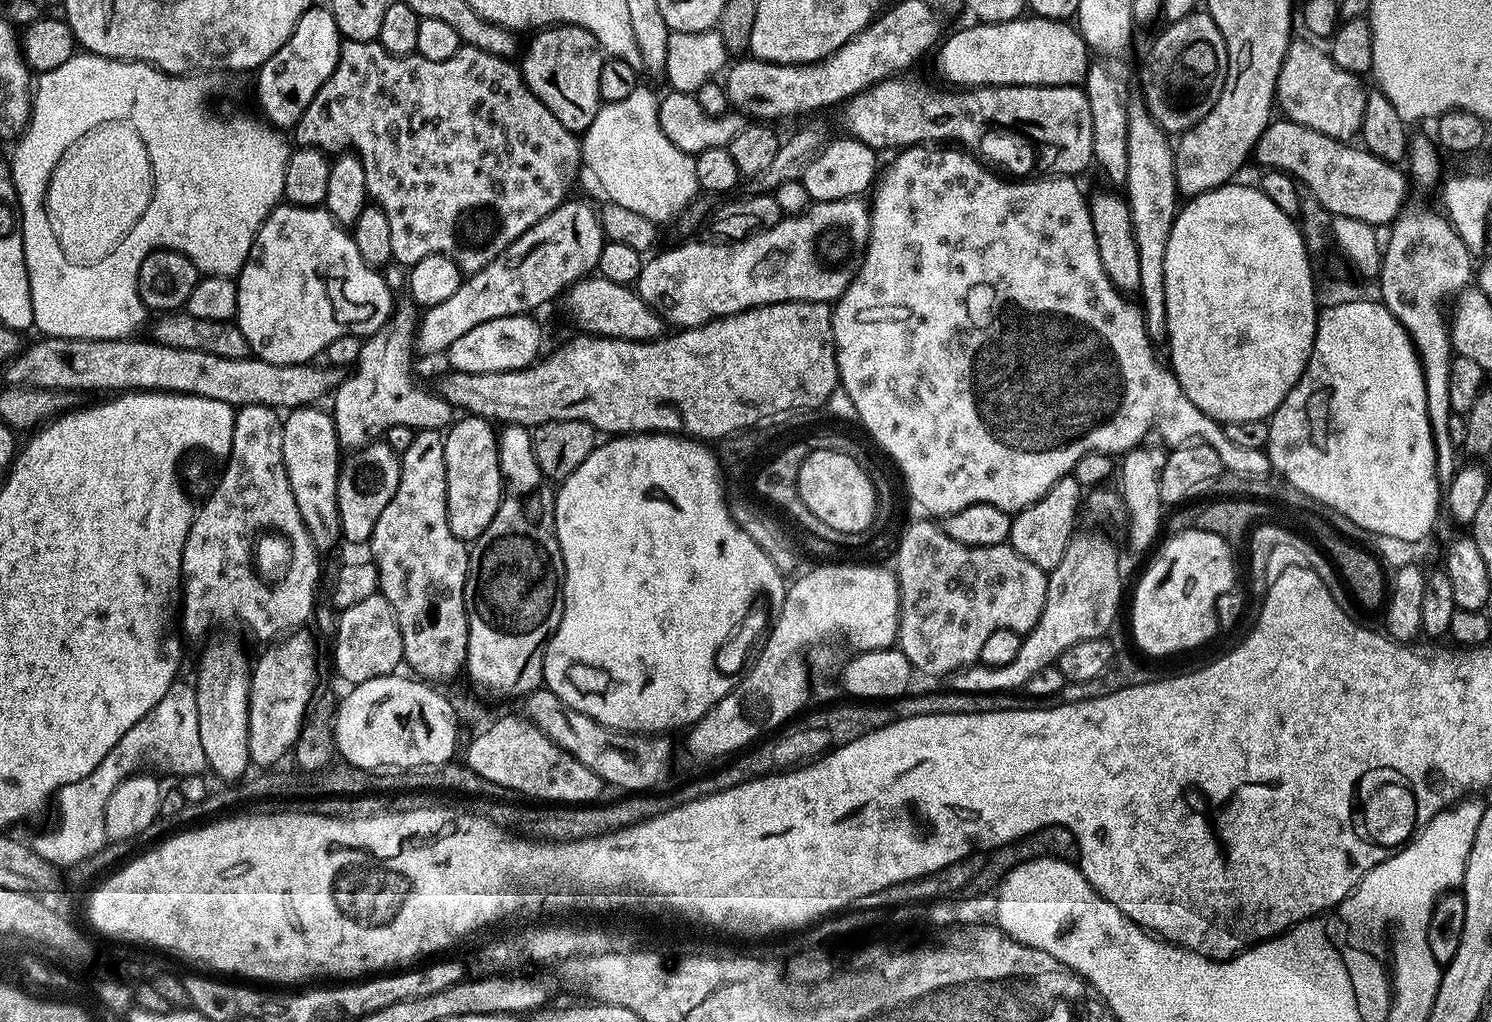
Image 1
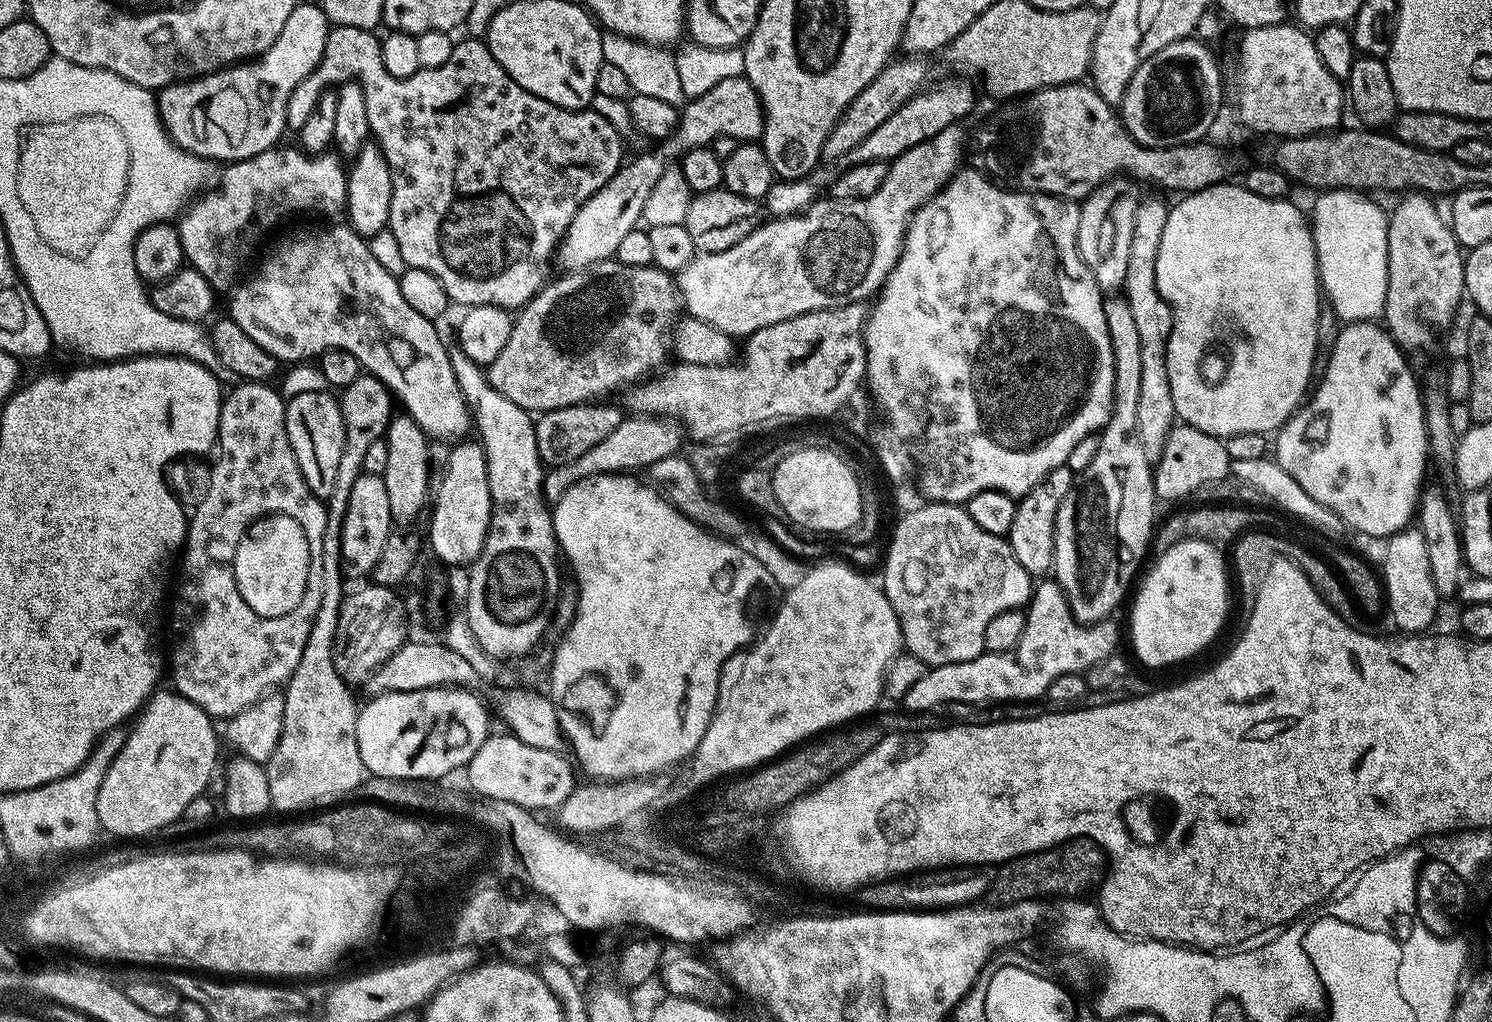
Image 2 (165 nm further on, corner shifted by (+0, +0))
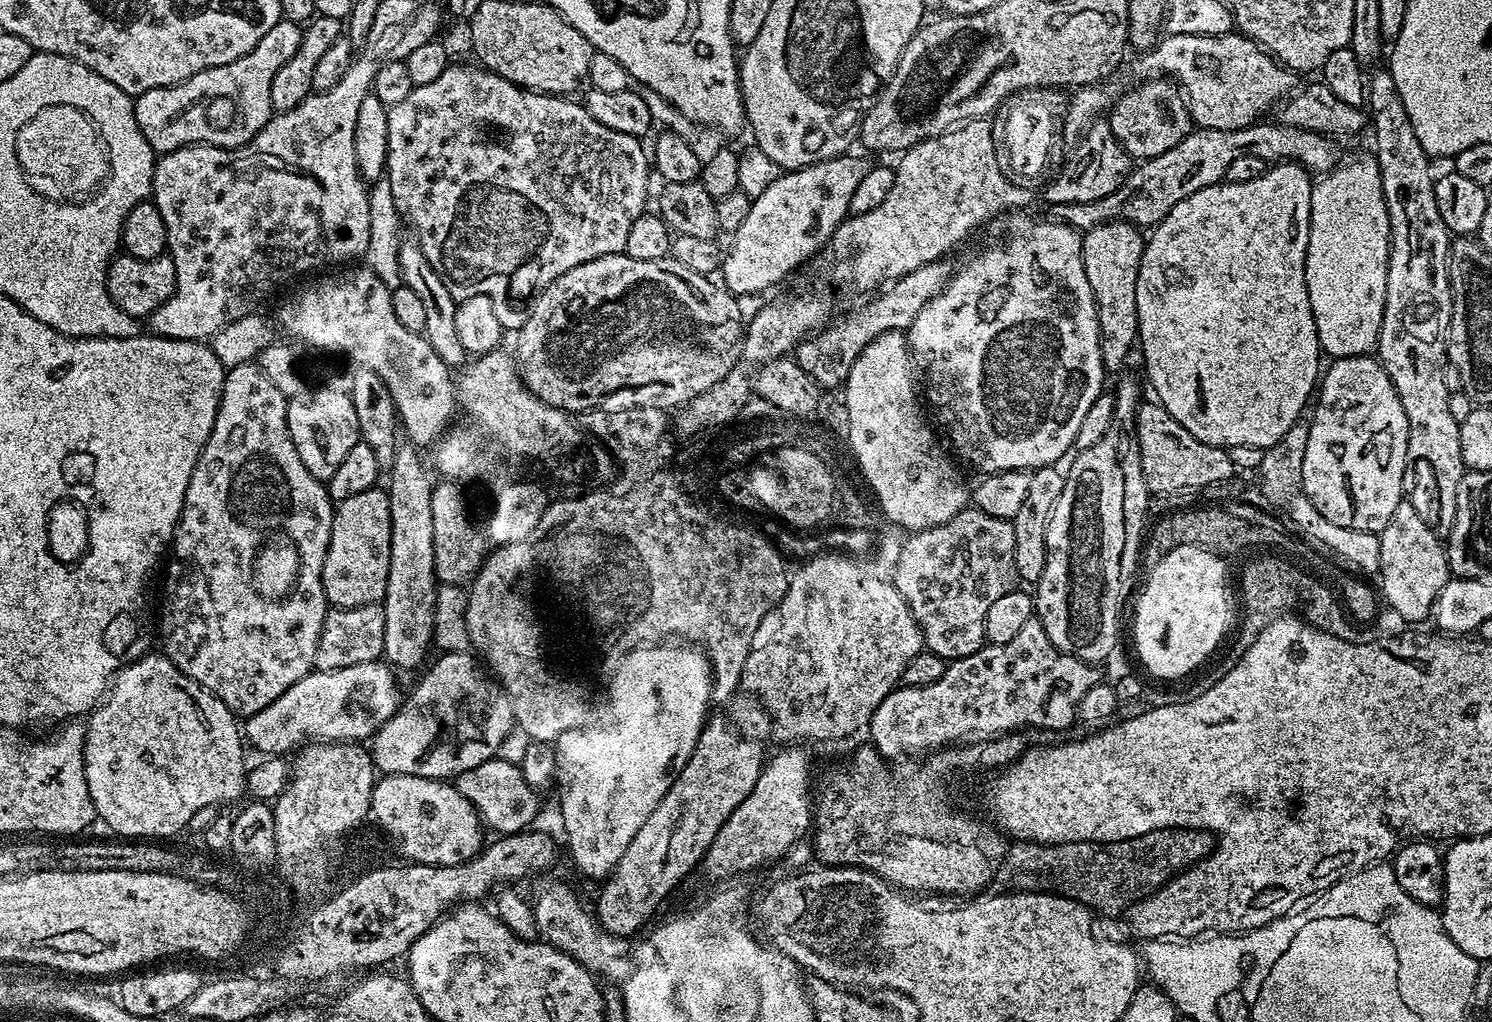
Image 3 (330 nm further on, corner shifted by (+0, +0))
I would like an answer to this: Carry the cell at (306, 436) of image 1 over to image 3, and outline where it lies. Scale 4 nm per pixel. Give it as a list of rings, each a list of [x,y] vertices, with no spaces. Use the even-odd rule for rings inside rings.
[[[323,386],[312,387],[305,387],[302,394],[288,400],[288,429],[306,470],[315,480],[327,482],[342,458],[346,458],[350,446],[361,443],[358,414],[354,414],[354,402],[348,394],[338,394],[338,390]]]

